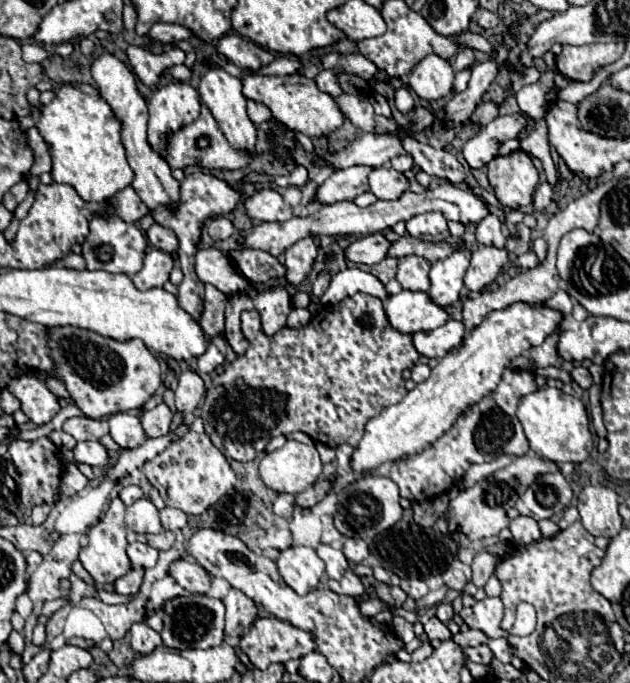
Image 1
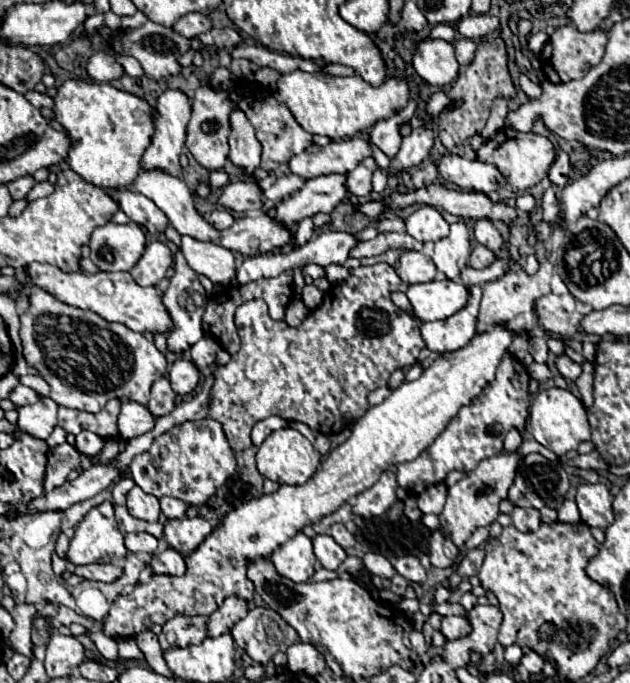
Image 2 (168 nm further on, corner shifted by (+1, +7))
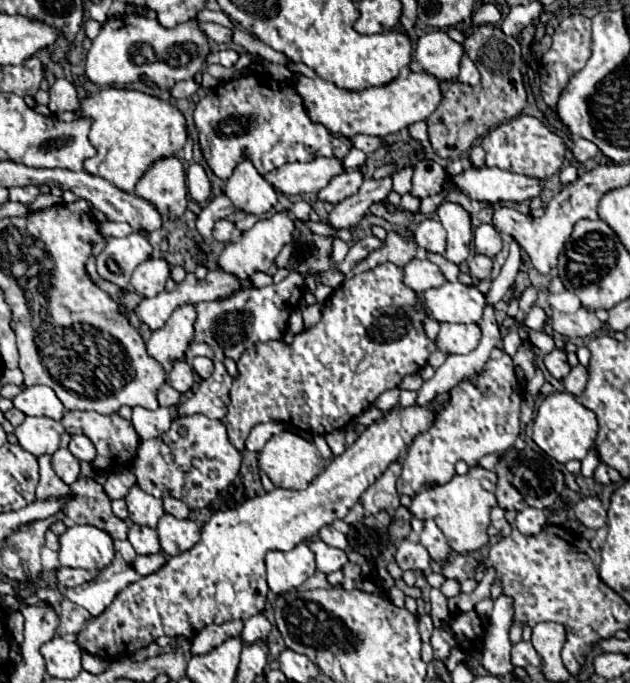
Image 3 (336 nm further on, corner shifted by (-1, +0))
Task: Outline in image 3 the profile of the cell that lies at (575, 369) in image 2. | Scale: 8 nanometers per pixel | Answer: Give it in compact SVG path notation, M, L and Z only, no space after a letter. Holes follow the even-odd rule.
M554 350L550 354L546 354L544 358L544 366L548 368L548 372L556 378L556 380L564 380L570 374L570 364L566 360L566 352L562 350Z

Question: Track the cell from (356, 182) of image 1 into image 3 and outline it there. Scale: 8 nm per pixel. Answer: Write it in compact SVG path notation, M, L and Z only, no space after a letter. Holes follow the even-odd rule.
M276 212L274 216L270 218L264 218L264 220L258 220L250 230L246 230L242 234L242 240L240 242L232 242L224 248L218 264L222 270L226 272L232 272L240 278L256 272L256 270L262 270L266 272L270 268L270 264L274 262L274 258L280 254L280 248L284 248L284 244L288 244L288 240L292 240L292 234L296 230L296 220L288 214L288 212Z

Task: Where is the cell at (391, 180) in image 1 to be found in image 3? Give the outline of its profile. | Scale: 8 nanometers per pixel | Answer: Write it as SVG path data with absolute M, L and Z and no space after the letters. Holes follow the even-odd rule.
M358 168L344 170L340 176L334 176L326 188L318 192L318 198L330 204L338 204L348 196L354 196L360 190L362 182L364 182L364 174Z

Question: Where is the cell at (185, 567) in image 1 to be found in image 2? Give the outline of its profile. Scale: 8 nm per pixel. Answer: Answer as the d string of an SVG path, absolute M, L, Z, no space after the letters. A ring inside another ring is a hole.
M166 549L162 553L154 553L150 559L150 569L154 573L166 573L166 575L182 575L186 571L186 565L182 561L182 555L174 549Z

